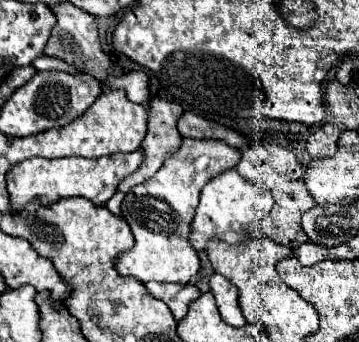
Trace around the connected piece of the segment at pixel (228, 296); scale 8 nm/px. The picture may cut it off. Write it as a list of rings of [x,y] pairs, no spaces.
[[[213,274],[209,280],[221,318],[231,326],[243,326],[247,320],[237,304],[237,288],[221,274]]]

